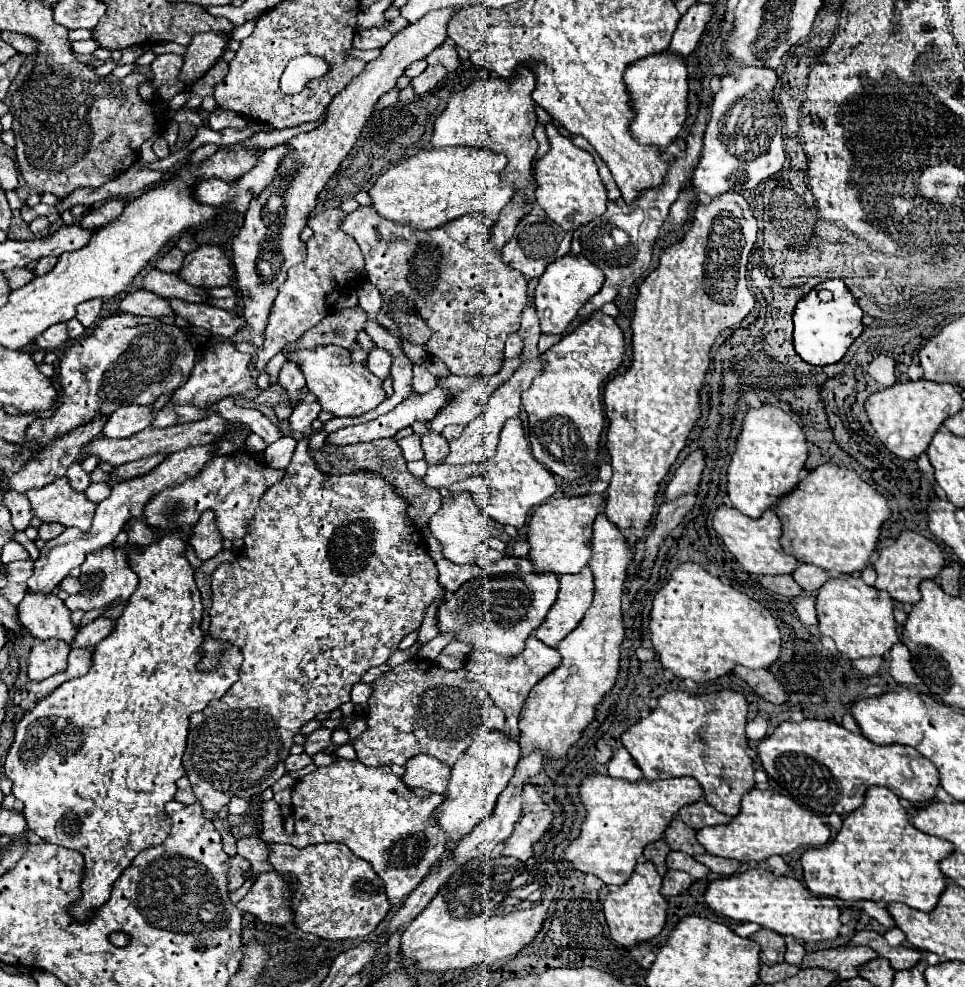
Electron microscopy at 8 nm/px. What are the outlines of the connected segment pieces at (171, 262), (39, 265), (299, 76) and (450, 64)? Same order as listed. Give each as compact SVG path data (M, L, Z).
M170 248L162 258L156 260L156 268L162 272L178 272L182 266L182 258L184 252L180 252L178 248Z
M54 256L40 258L40 260L36 262L36 270L34 270L34 274L36 274L36 276L44 276L44 274L48 274L48 272L54 268L54 264L56 264L56 258L54 258Z
M298 56L286 66L282 74L282 92L300 92L310 78L320 78L322 74L326 74L326 70L326 60L318 56Z
M448 44L438 46L438 48L436 48L434 52L430 52L424 60L426 60L430 66L432 66L432 64L444 66L448 72L452 72L452 70L458 68L458 54L456 54L456 48L454 48L454 46L448 46Z

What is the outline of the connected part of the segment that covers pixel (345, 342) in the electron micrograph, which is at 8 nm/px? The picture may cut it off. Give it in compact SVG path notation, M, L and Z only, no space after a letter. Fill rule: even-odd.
M360 306L334 310L320 324L306 330L302 338L290 344L290 350L316 348L316 346L326 346L326 344L338 344L352 350L356 332L364 330L364 324L366 324L366 312Z

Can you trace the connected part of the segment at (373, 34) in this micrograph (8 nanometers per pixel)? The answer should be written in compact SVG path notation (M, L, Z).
M398 16L394 20L390 20L388 28L358 28L356 36L354 36L354 48L358 50L370 50L370 48L382 48L396 32L400 32L404 26L408 24L406 18Z

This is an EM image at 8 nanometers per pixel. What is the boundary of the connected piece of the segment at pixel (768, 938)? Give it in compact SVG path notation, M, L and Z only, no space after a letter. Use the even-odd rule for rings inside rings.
M758 930L750 936L750 940L760 944L760 960L762 964L780 964L784 962L786 952L786 940L784 936L770 932L770 930Z

